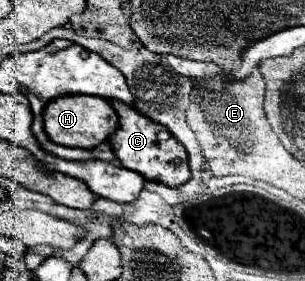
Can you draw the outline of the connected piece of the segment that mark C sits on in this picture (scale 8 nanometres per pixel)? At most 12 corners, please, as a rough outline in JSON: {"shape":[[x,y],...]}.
{"shape":[[122,101],[110,147],[122,167],[180,187],[188,153],[164,127]]}

